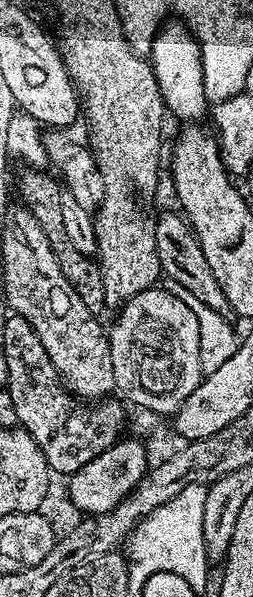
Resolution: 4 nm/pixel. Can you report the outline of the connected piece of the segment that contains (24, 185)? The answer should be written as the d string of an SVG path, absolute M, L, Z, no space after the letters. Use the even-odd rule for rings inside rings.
M24 169L20 175L20 195L24 198L23 206L36 218L38 225L42 225L42 233L50 241L54 249L54 257L58 257L58 265L62 265L62 273L66 273L66 281L74 285L74 293L82 297L82 302L86 304L86 309L100 313L105 310L106 289L102 285L102 273L100 263L95 258L87 259L82 252L76 248L74 240L68 236L68 227L64 224L64 201L62 187L55 179L51 179L44 169ZM60 193L62 196L60 196Z

